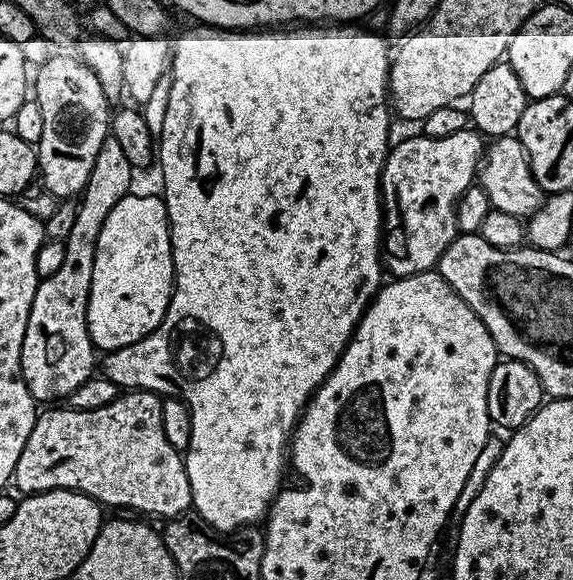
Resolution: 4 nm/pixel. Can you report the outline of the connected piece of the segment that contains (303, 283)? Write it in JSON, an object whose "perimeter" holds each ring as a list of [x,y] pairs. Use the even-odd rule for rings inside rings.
{"perimeter":[[[358,26],[202,31],[206,32],[184,33],[172,46],[168,67],[171,93],[163,132],[156,144],[156,164],[162,167],[160,192],[166,201],[174,255],[174,291],[170,293],[170,305],[154,332],[126,348],[105,353],[106,361],[103,364],[101,361],[100,372],[120,390],[154,392],[163,398],[182,400],[190,407],[192,438],[184,459],[192,508],[211,529],[228,533],[265,521],[274,497],[284,484],[282,471],[288,468],[288,445],[294,435],[294,425],[314,391],[338,365],[354,327],[384,283],[382,167],[392,147],[392,109],[388,103],[392,52],[376,33],[361,32]]]}

